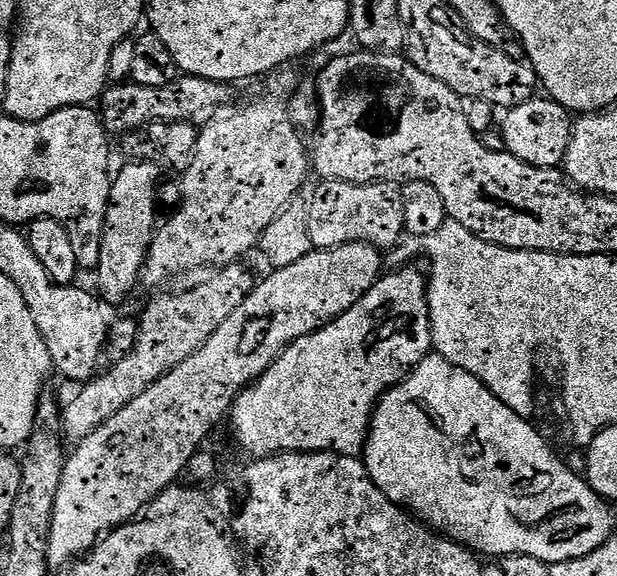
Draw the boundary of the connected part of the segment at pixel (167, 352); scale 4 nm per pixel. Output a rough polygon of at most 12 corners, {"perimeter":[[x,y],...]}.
{"perimeter":[[244,264],[139,315],[134,352],[63,407],[86,440],[222,328],[257,284]]}

